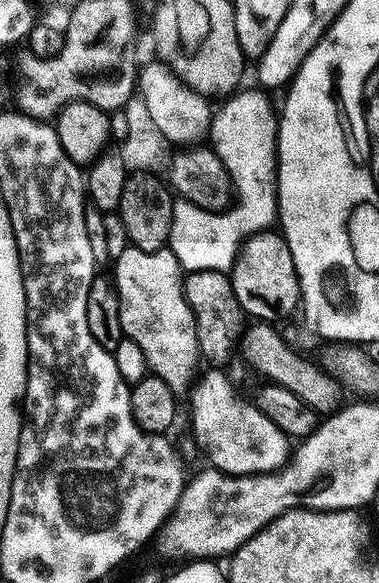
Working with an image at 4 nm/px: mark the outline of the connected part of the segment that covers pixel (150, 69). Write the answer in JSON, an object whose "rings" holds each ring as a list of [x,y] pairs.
{"rings":[[[167,62],[144,64],[137,72],[137,92],[149,108],[152,124],[175,146],[191,146],[211,131],[213,108],[208,97],[195,92]]]}

